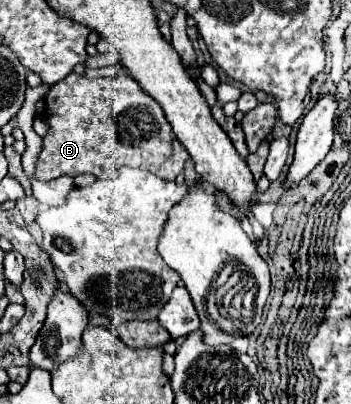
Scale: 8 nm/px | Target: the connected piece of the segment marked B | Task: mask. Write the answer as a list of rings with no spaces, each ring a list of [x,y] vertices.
[[[69,74],[45,96],[43,112],[49,132],[37,160],[37,180],[55,180],[63,174],[93,174],[111,178],[121,166],[149,170],[163,180],[175,180],[183,172],[189,154],[179,148],[171,124],[161,106],[125,74],[115,78],[87,78]]]

